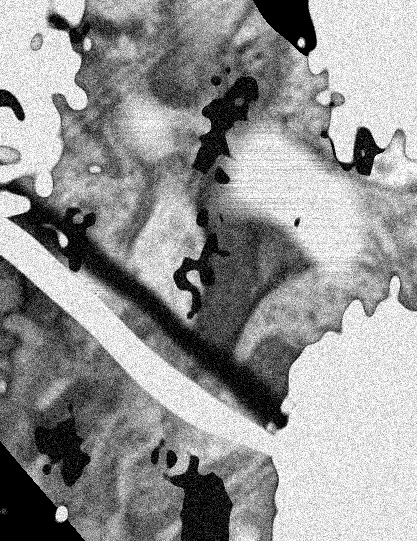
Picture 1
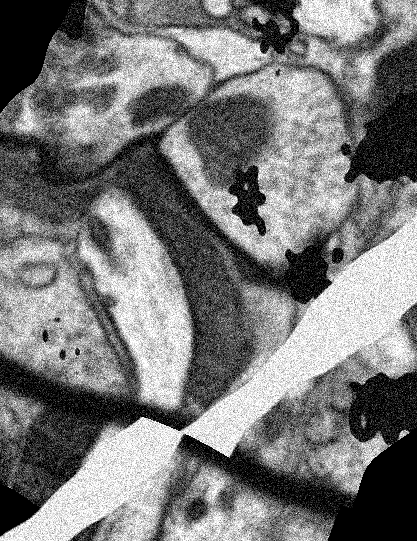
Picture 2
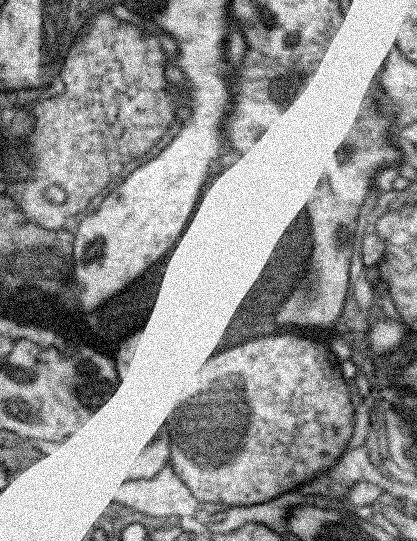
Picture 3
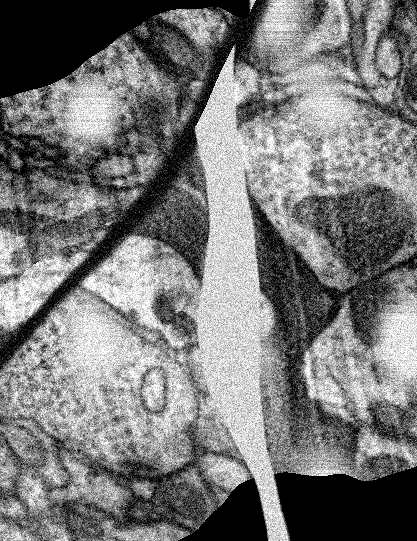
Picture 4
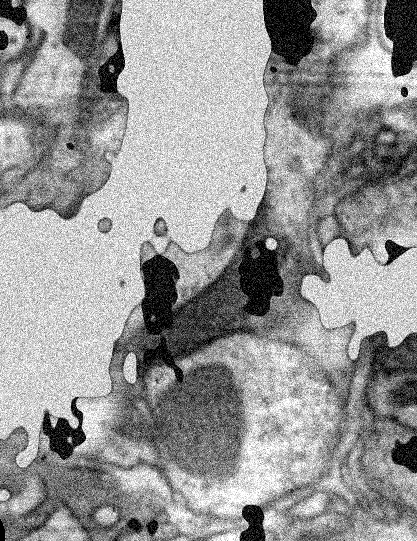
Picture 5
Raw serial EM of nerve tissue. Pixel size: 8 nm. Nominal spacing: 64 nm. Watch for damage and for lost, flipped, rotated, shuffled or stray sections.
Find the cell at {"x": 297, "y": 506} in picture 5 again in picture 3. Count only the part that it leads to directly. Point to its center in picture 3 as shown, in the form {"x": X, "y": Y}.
{"x": 366, "y": 493}

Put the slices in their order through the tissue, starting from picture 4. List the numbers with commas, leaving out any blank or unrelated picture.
4, 2, 3, 1, 5

